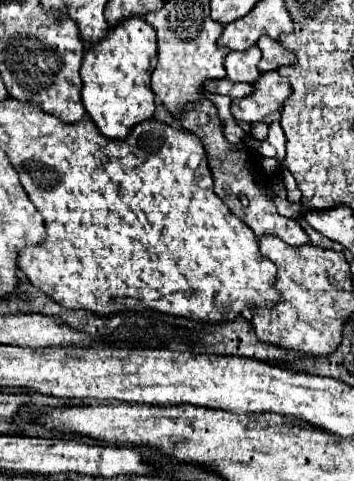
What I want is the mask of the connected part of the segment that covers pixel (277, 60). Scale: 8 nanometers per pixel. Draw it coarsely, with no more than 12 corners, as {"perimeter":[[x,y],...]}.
{"perimeter":[[266,37],[256,45],[262,51],[260,71],[274,71],[296,59],[280,41]]}

